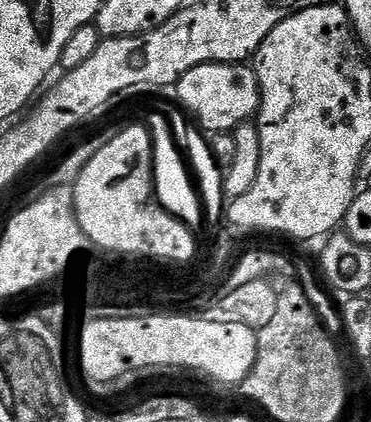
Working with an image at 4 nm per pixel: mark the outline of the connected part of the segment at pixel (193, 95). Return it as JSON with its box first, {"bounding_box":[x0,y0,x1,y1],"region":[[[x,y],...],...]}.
{"bounding_box":[173,62,259,133],"region":[[[246,62],[197,65],[180,77],[173,94],[207,133],[234,132],[242,123],[252,122],[259,113],[259,82],[254,66]]]}

